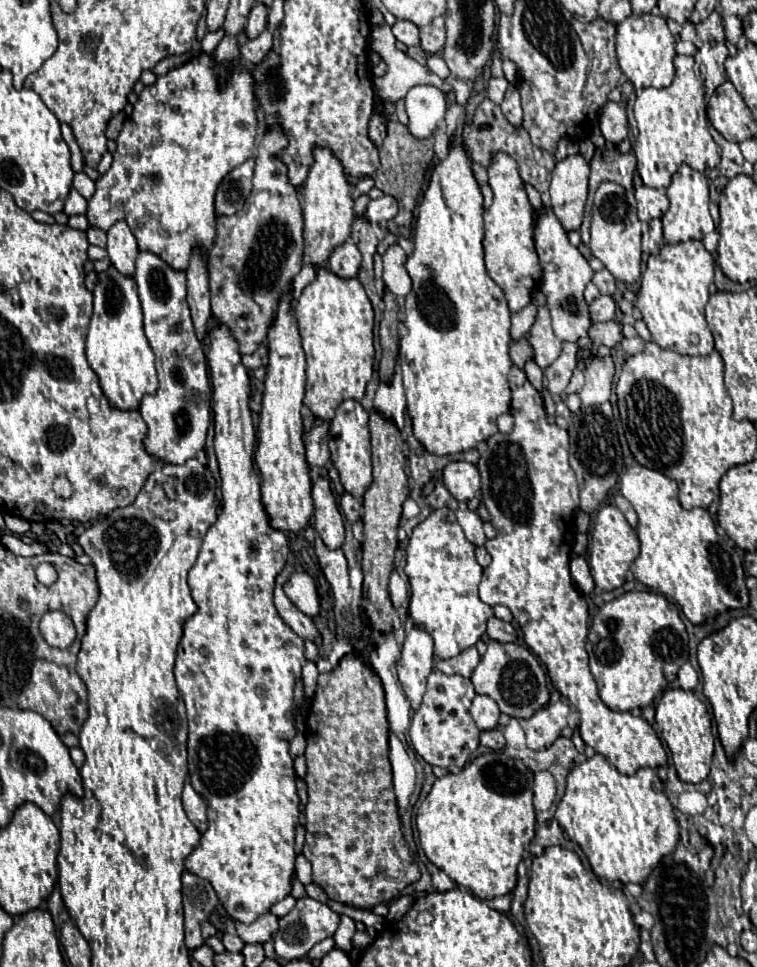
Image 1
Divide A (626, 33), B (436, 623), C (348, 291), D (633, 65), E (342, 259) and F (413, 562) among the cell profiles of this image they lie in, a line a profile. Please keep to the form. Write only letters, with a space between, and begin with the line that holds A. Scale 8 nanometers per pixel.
A D
B F
C
E

